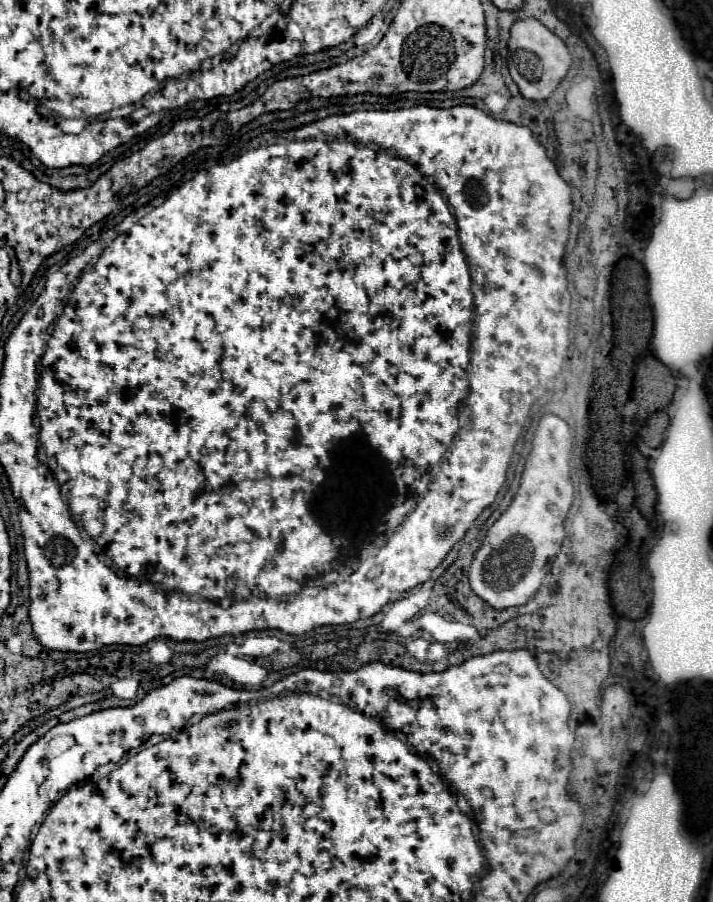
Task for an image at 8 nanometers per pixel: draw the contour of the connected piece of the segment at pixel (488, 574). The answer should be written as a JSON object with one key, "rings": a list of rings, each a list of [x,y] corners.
{"rings":[[[552,413],[542,415],[525,461],[518,493],[500,519],[488,529],[468,571],[472,591],[494,609],[518,607],[530,601],[550,571],[550,559],[560,553],[566,537],[564,519],[574,499],[570,449],[572,433],[568,423]]]}

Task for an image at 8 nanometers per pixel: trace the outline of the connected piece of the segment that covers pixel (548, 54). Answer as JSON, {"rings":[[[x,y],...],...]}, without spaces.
{"rings":[[[534,17],[514,21],[510,29],[508,49],[510,49],[510,59],[508,59],[510,75],[516,81],[520,93],[532,101],[546,99],[556,89],[556,85],[564,79],[572,63],[572,55],[564,45],[564,41]]]}

